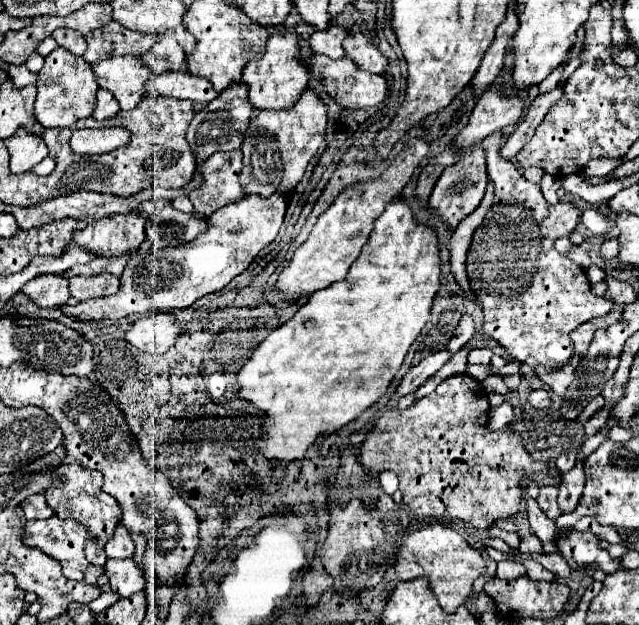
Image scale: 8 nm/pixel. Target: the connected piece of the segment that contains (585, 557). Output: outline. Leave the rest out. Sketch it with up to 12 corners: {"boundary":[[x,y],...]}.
{"boundary":[[569,530],[557,538],[563,558],[577,564],[595,562],[605,574],[621,568],[599,546],[597,536]]}

